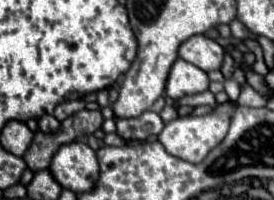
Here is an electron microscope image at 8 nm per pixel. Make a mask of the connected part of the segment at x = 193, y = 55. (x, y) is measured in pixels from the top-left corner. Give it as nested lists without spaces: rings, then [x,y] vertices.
[[[198,34],[198,36],[192,36],[180,44],[178,56],[182,60],[202,68],[204,72],[208,72],[208,70],[220,68],[222,58],[224,58],[224,48],[218,42],[214,42],[212,38]]]

